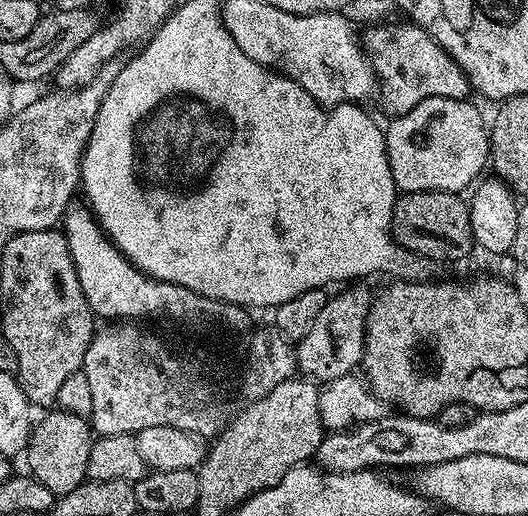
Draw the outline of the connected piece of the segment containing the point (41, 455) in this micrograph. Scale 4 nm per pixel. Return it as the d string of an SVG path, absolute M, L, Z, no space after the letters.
M49 411L42 421L38 420L29 435L29 445L24 451L23 460L29 464L28 472L43 487L53 494L60 495L75 491L86 481L87 457L91 455L95 437L86 418L60 411Z

